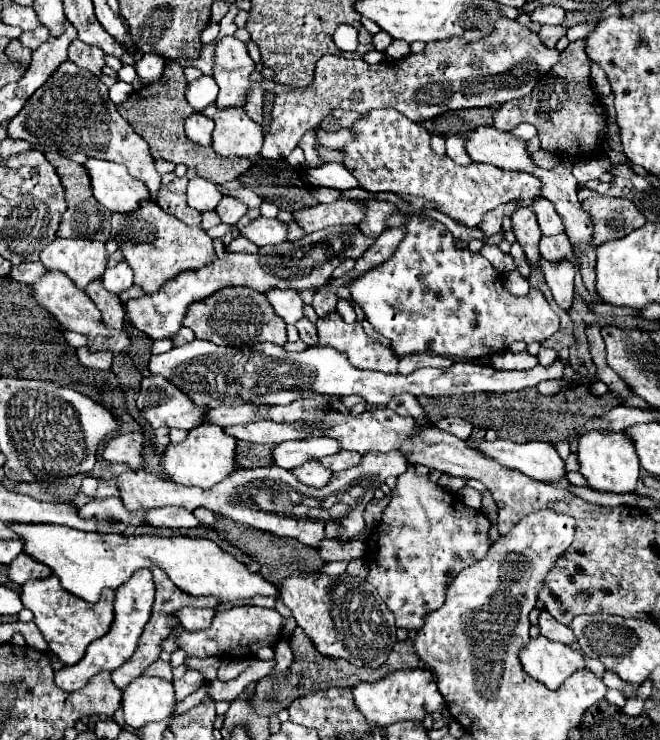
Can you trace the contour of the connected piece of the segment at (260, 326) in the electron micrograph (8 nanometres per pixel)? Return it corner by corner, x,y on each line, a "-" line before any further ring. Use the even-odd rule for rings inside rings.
226,287
206,297
204,301
196,301
196,305
188,307
188,313
184,317
184,327
190,327
196,339
212,341
216,345
246,347
264,341
270,341
274,345
286,343
284,321
274,313
266,295
246,287

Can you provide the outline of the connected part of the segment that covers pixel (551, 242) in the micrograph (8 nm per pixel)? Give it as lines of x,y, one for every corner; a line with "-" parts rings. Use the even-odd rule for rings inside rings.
560,233
556,237
542,237
540,243
538,243
538,249
540,249
540,255
546,261
560,261
568,253
572,253
570,241
568,241
568,237
564,233

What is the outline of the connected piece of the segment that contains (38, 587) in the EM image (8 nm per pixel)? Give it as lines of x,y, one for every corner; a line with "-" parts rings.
52,575
46,579
36,579
36,581
28,581
22,587
22,603
24,607
28,607
34,613
34,623
38,625
38,629
42,631
50,651
62,661
62,665
74,665
80,661
80,657
84,657
86,647
100,639
104,633
108,633
112,621
114,621
114,591
112,589
104,589
100,601
96,605
70,595
62,589
60,581

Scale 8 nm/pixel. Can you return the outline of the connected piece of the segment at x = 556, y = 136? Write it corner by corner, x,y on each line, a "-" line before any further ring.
574,41
570,43
562,53
560,53
560,63
556,63
532,89
528,97
508,101
504,103
496,113
494,113
494,127
500,131
508,131
510,127
516,127
518,123
532,123
538,129
540,137
540,147
544,151
556,153
556,155
572,155
572,157
584,157
600,151
600,143
606,135
606,117
600,99
592,91
590,85
590,63
584,53
584,41

